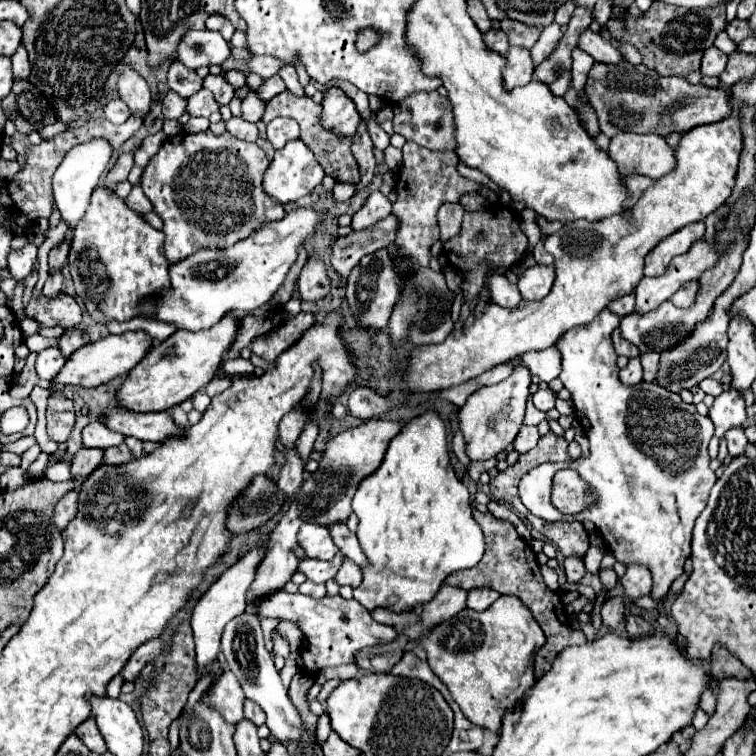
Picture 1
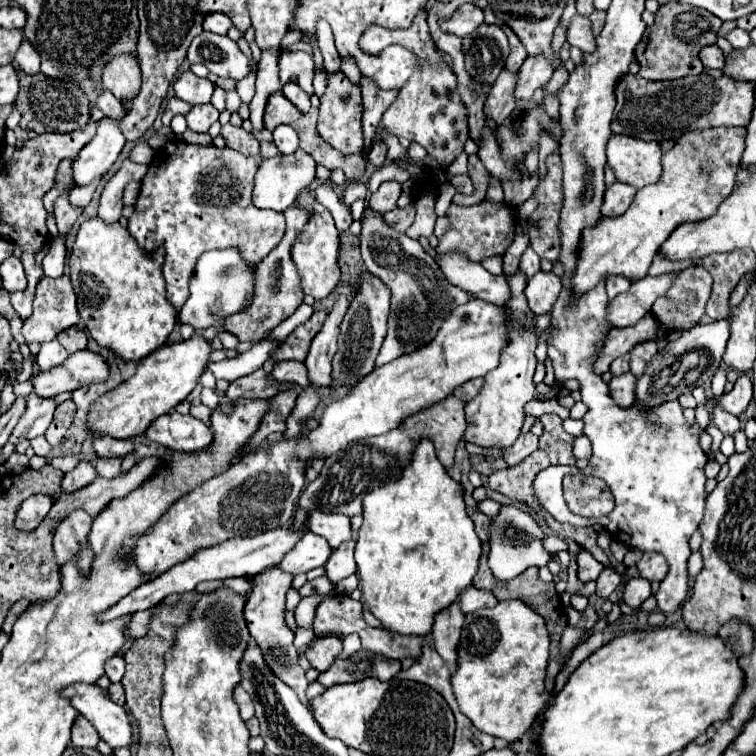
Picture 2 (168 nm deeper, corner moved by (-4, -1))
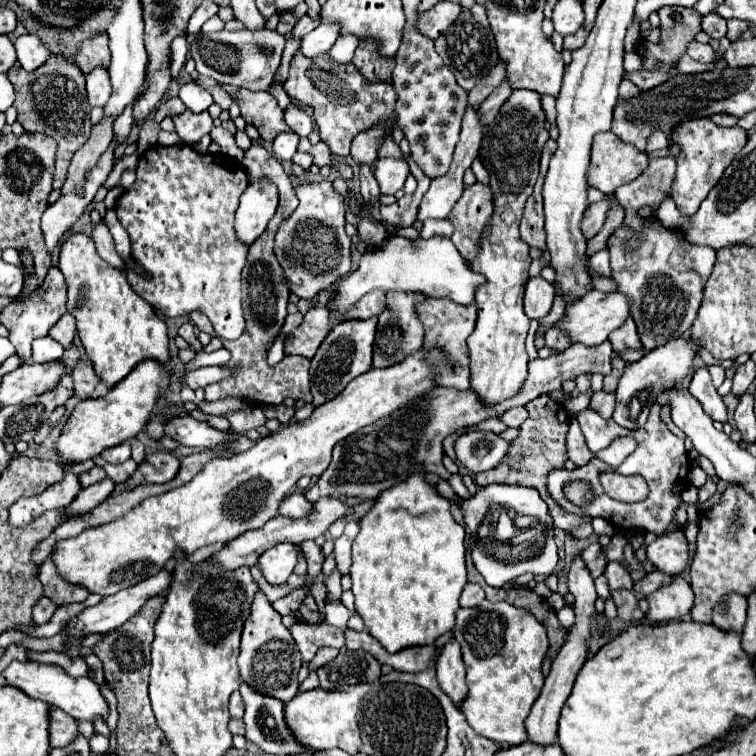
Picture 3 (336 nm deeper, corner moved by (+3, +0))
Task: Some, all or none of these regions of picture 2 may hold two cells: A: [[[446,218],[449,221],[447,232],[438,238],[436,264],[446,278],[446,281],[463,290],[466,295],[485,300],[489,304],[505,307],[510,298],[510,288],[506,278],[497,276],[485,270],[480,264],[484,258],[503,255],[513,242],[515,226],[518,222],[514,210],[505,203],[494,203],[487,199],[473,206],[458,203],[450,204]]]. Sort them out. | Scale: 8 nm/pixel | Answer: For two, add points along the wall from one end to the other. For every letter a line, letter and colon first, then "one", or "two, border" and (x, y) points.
A: two, border (439, 254), (457, 250), (479, 262)

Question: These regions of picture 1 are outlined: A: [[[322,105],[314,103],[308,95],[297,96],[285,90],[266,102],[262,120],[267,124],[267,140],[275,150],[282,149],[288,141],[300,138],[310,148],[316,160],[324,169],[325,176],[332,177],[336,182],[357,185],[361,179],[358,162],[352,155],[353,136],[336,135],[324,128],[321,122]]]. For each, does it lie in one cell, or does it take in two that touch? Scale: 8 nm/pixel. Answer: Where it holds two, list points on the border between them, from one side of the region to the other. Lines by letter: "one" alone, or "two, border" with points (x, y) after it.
A: two, border (267, 124), (276, 116), (291, 117), (297, 122), (299, 137)

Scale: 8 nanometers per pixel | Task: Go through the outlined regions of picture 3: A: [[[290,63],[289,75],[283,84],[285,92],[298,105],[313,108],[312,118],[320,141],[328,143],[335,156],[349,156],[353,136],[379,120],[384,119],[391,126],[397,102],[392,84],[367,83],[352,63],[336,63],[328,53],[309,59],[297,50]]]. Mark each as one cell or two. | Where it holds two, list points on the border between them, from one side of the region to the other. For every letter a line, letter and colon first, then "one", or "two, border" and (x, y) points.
A: one

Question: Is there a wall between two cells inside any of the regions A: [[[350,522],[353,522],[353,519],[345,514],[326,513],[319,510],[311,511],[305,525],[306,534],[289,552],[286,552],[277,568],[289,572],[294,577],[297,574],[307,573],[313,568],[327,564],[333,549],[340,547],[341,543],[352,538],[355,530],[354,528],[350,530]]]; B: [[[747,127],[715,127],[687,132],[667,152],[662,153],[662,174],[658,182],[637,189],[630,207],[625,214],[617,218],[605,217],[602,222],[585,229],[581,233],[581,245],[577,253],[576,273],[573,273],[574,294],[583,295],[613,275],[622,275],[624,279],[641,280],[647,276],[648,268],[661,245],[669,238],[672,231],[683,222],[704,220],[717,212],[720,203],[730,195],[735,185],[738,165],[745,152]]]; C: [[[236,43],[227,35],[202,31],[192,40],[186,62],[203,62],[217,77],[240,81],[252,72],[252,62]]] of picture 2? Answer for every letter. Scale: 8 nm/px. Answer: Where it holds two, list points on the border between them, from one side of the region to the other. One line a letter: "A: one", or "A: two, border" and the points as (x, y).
A: two, border (307, 531), (323, 537), (332, 549)
B: one
C: one

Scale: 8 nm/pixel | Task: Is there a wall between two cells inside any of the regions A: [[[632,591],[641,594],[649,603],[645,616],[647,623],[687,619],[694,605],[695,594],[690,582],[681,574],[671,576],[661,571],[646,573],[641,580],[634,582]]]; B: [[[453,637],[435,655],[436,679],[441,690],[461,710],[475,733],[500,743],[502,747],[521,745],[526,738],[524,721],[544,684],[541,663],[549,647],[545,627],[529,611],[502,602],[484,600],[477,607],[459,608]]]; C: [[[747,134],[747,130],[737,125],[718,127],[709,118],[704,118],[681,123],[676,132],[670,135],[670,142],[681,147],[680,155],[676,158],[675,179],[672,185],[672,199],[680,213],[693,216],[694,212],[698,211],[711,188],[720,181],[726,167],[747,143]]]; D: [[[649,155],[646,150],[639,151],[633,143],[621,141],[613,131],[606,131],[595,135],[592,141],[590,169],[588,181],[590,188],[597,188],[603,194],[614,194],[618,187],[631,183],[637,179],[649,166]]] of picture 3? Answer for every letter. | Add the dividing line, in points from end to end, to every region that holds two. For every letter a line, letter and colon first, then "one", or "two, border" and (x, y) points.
A: two, border (672, 576), (667, 584), (659, 586), (646, 598)
B: two, border (454, 637), (459, 645), (467, 689), (458, 707)
C: one
D: one

